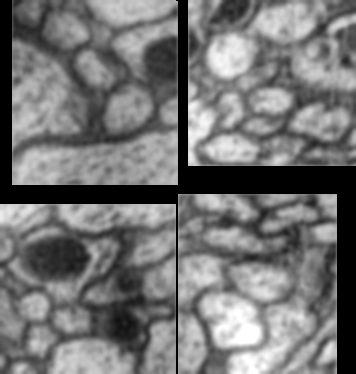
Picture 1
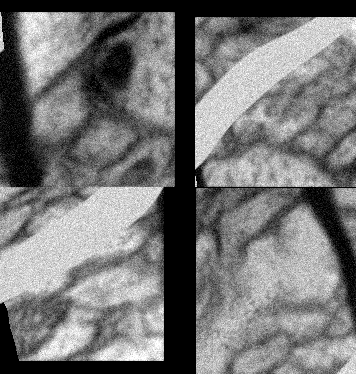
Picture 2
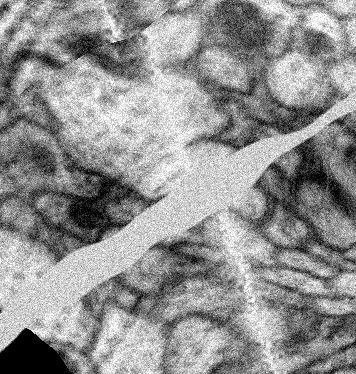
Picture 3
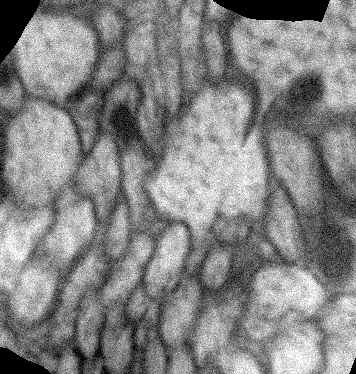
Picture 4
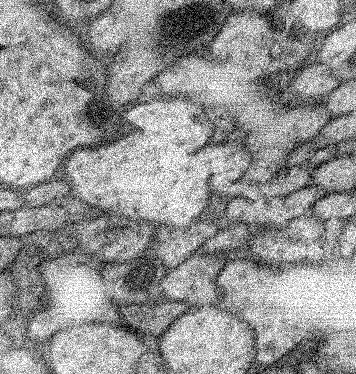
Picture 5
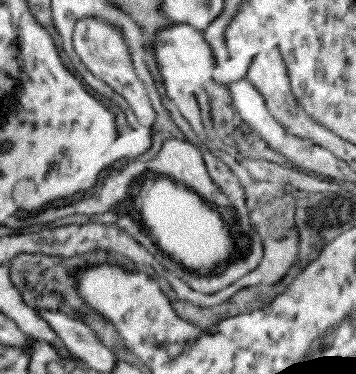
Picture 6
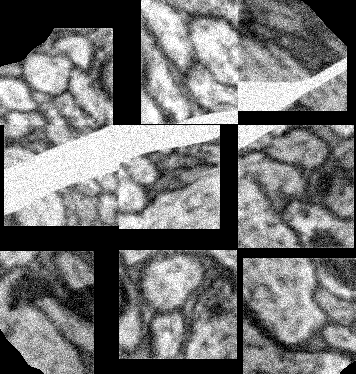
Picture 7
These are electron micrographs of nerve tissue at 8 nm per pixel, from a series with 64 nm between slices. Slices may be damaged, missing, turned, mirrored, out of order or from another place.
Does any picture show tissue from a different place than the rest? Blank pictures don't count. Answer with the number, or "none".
6

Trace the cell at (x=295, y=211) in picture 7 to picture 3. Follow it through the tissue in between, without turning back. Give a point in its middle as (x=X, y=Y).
(x=33, y=156)

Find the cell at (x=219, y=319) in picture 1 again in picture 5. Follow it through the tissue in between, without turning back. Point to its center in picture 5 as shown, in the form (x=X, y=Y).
(x=275, y=333)

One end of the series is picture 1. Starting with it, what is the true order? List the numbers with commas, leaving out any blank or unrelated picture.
1, 7, 3, 2, 4, 5

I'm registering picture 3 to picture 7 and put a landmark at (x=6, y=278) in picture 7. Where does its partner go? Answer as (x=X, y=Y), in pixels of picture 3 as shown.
(x=277, y=39)

